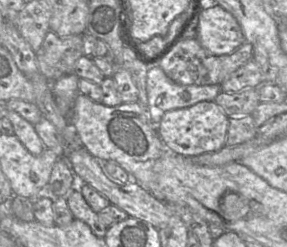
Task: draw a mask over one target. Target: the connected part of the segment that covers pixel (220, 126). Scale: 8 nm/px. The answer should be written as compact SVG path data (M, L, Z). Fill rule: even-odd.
M199 102L189 108L166 112L157 124L162 142L184 157L196 157L225 147L229 118L215 102Z

